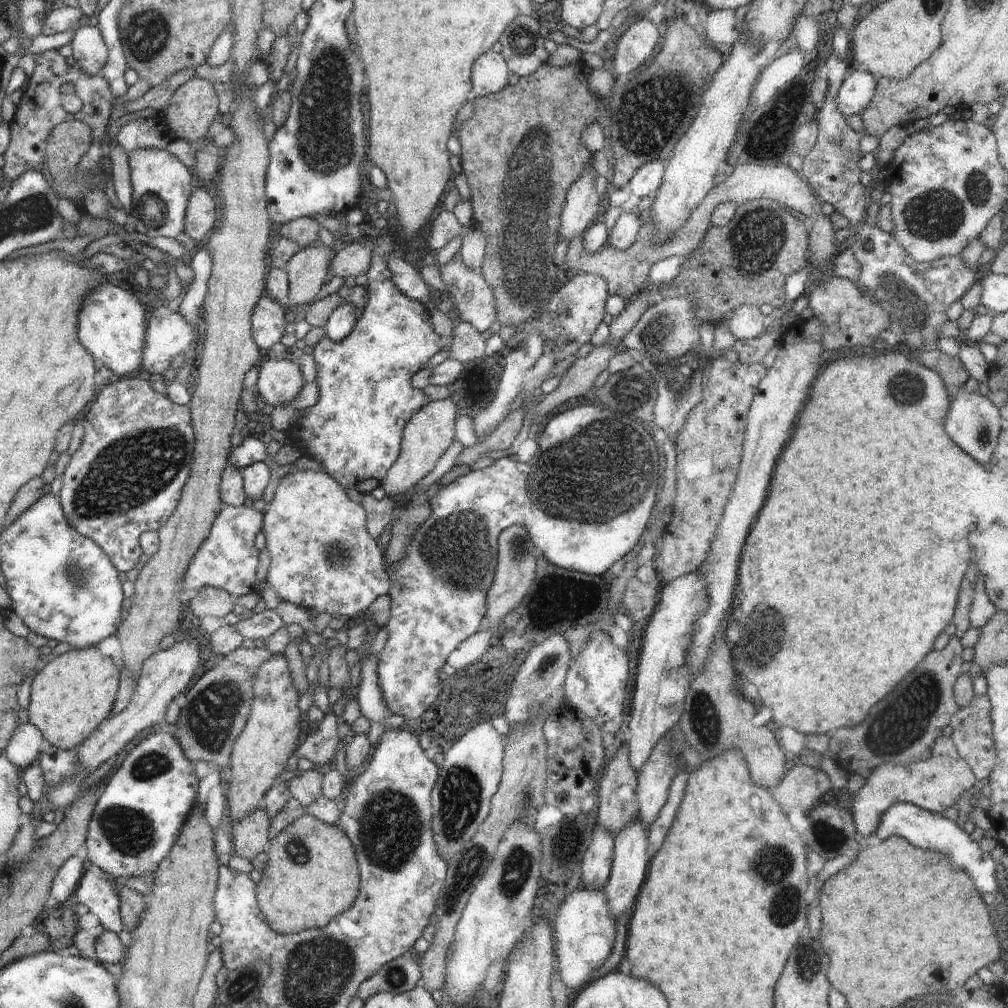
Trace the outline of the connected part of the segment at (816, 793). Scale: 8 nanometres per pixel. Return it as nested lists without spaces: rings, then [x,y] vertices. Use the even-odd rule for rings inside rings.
[[[800,763],[788,770],[783,780],[781,785],[774,785],[769,791],[787,816],[795,806],[800,806],[803,813],[808,814],[808,810],[832,788],[825,771]]]

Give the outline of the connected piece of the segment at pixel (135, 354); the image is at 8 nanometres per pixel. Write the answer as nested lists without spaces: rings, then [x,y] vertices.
[[[104,281],[83,296],[77,312],[77,338],[80,344],[96,362],[120,377],[142,374],[141,360],[149,315],[142,305],[135,291],[116,281]]]

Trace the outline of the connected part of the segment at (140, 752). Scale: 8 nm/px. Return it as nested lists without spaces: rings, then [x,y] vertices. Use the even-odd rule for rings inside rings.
[[[148,732],[114,772],[96,801],[85,840],[87,858],[91,864],[121,881],[128,877],[153,875],[174,846],[191,810],[198,805],[198,782],[194,764],[184,756],[177,738],[168,732]]]

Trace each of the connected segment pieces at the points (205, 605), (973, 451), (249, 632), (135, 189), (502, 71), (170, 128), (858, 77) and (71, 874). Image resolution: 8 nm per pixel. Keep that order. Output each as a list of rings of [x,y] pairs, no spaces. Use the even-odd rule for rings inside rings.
[[[202,587],[189,602],[190,610],[198,619],[204,616],[226,616],[233,612],[233,596],[218,587]]]
[[[962,389],[951,401],[945,418],[945,429],[948,436],[976,462],[988,464],[999,443],[1000,411],[989,397],[982,396],[978,391],[968,393]]]
[[[264,608],[257,613],[248,613],[246,619],[240,619],[234,626],[243,638],[252,638],[252,640],[262,638],[262,640],[266,640],[284,623],[275,610]]]
[[[136,148],[129,154],[129,167],[133,232],[140,238],[176,238],[183,232],[185,210],[194,190],[192,171],[167,149]]]
[[[490,50],[472,65],[472,98],[500,92],[507,85],[509,68],[502,53]]]
[[[192,78],[181,85],[172,95],[170,108],[166,112],[158,114],[159,125],[164,126],[165,131],[172,136],[172,139],[181,138],[192,144],[199,138],[209,136],[208,128],[212,119],[220,112],[220,97],[217,95],[215,88],[208,79]]]
[[[851,70],[834,97],[836,108],[844,116],[862,114],[878,89],[878,78],[868,71]]]
[[[70,857],[57,872],[51,884],[52,903],[64,903],[72,892],[77,889],[77,884],[82,878],[82,857]]]

